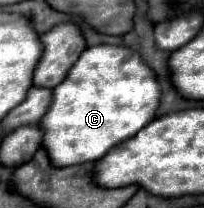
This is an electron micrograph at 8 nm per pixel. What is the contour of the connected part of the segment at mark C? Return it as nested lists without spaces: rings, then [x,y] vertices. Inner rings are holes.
[[[95,45],[95,47],[87,47],[79,61],[75,63],[75,67],[71,67],[71,73],[67,73],[65,81],[59,83],[55,89],[53,89],[53,103],[49,107],[49,111],[45,113],[45,117],[41,119],[41,127],[45,131],[43,135],[43,147],[47,149],[47,153],[51,153],[51,159],[55,161],[55,165],[81,165],[81,163],[89,163],[89,161],[99,161],[111,147],[119,145],[121,141],[127,141],[131,139],[139,129],[143,129],[147,123],[151,123],[155,117],[157,117],[157,109],[161,105],[161,85],[159,85],[159,79],[155,75],[155,71],[141,59],[141,55],[129,47],[121,47],[121,45]]]

